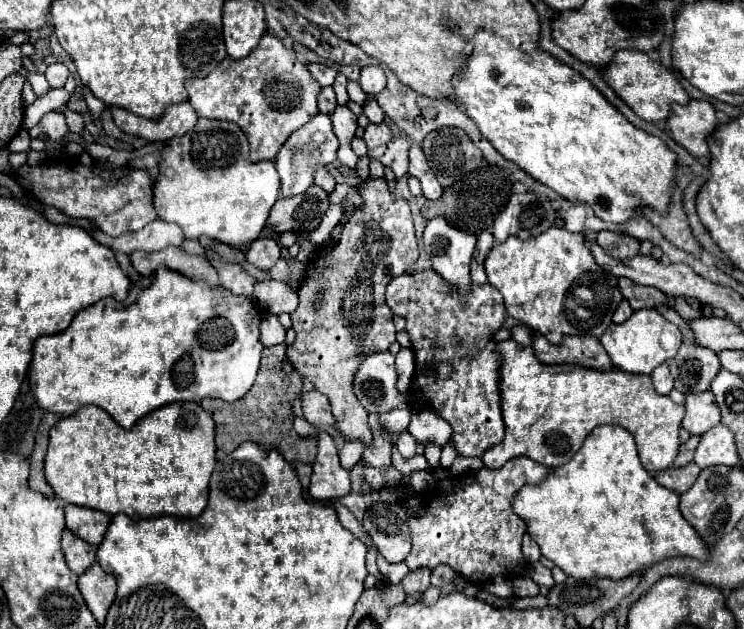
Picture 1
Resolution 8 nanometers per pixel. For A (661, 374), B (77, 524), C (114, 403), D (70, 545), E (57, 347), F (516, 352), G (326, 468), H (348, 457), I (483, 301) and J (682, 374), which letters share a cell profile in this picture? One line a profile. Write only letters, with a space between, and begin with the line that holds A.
A
B
C E
D
F
G
H
I
J

